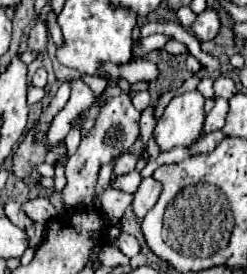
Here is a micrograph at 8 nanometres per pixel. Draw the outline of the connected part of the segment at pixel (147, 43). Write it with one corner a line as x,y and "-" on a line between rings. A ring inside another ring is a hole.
151,34
151,36
143,38
141,44
143,44
143,50
149,52
149,50
155,50
155,48
165,48
165,44
169,42
169,38
171,36
167,36
167,34

